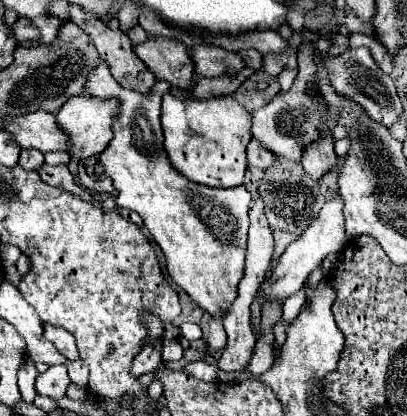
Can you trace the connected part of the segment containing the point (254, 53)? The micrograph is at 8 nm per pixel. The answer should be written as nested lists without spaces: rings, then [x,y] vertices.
[[[242,50],[240,56],[244,58],[248,68],[256,68],[256,72],[262,70],[262,54],[258,50]]]

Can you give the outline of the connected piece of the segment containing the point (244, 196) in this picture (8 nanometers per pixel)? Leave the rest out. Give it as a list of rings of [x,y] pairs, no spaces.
[[[98,58],[96,66],[88,72],[84,96],[90,94],[102,100],[120,100],[120,112],[112,122],[114,138],[100,154],[98,164],[114,182],[118,192],[116,204],[138,212],[144,226],[162,248],[172,280],[200,308],[218,316],[220,312],[224,314],[236,298],[236,286],[244,272],[250,194],[244,186],[200,186],[172,168],[162,146],[164,136],[160,128],[160,102],[168,88],[170,84],[160,80],[146,94],[122,88],[110,74],[108,64]]]

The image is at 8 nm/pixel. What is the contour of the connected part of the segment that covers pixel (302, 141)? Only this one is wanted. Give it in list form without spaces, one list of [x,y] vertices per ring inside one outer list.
[[[312,44],[300,46],[300,52],[298,52],[300,68],[298,68],[298,76],[296,76],[290,92],[274,96],[272,102],[268,102],[264,108],[260,108],[252,114],[252,136],[266,150],[270,150],[272,154],[286,158],[290,162],[300,162],[304,148],[322,138],[322,130],[320,130],[322,126],[330,126],[330,130],[332,130],[338,122],[336,110],[320,108],[318,102],[308,94],[308,88],[316,86],[316,82],[318,82],[316,68],[314,68],[314,62],[312,62],[312,52],[314,52]]]

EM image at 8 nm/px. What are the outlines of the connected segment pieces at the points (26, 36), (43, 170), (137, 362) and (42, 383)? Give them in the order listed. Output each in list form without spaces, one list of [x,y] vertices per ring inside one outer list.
[[[18,18],[16,24],[12,26],[12,32],[16,36],[16,44],[22,44],[24,40],[36,40],[38,38],[38,30],[34,30],[26,20]]]
[[[42,164],[42,166],[38,168],[38,174],[40,174],[40,178],[42,178],[46,184],[50,184],[50,186],[58,186],[58,188],[62,188],[62,190],[68,190],[68,192],[84,198],[84,200],[90,198],[90,194],[86,194],[86,192],[74,182],[68,166],[62,166],[62,164],[58,164],[58,166]]]
[[[144,346],[144,348],[140,350],[140,354],[132,360],[130,374],[132,374],[134,378],[138,378],[138,376],[142,376],[142,374],[146,374],[146,372],[152,372],[160,362],[162,362],[162,358],[160,358],[158,348],[156,348],[156,346]]]
[[[50,366],[44,374],[38,374],[36,392],[40,396],[50,396],[58,400],[64,396],[68,384],[70,384],[70,378],[66,372],[66,366]]]

